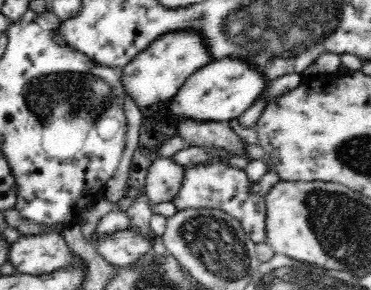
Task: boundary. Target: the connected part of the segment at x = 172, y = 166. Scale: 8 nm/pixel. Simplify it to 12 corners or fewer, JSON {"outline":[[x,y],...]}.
{"outline":[[157,157],[147,169],[144,195],[151,204],[172,201],[184,169]]}

